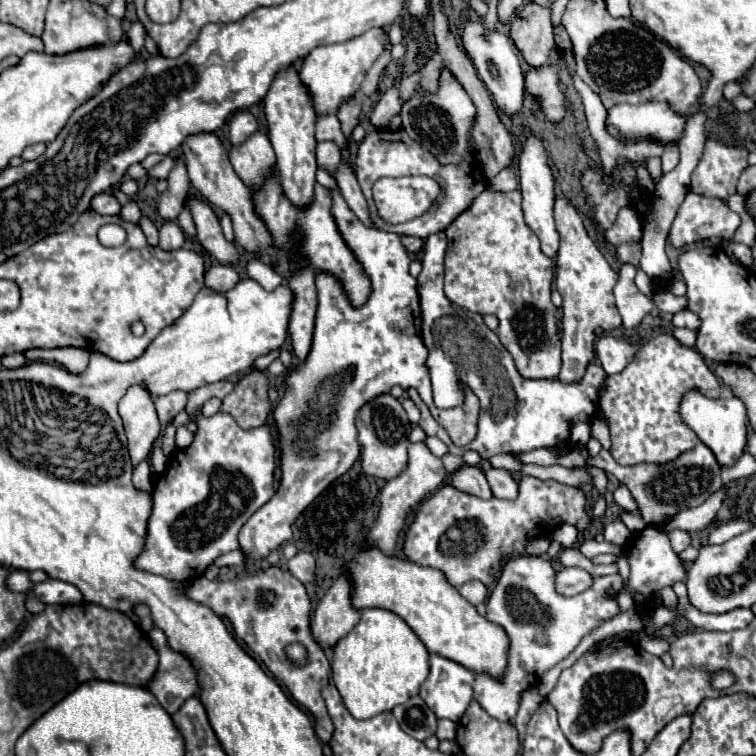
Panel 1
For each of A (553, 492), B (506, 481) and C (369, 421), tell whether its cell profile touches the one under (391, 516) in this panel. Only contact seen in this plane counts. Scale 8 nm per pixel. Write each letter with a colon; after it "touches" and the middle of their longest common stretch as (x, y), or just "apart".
A: touches (427, 497)
B: apart
C: touches (404, 468)

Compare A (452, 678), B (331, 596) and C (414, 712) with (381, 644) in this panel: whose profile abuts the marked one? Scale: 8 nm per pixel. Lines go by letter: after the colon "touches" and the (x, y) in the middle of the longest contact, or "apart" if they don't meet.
A: touches (427, 675)
B: touches (350, 630)
C: touches (403, 702)

